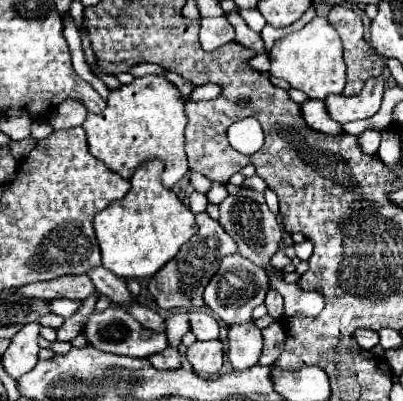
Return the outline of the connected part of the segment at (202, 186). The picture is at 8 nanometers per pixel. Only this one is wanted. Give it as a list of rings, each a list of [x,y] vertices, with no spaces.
[[[192,172],[192,174],[190,174],[190,182],[192,182],[194,190],[200,192],[200,194],[208,194],[208,190],[212,188],[212,182],[206,180],[200,172]]]

